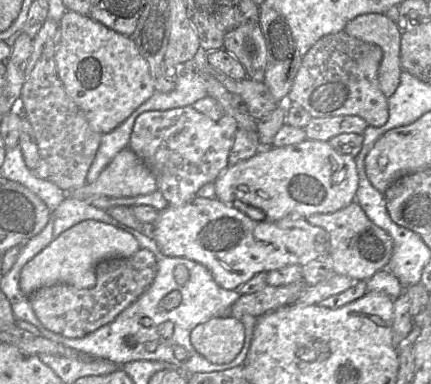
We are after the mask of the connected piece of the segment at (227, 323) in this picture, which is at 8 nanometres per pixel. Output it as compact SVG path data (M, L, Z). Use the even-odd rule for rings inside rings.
M216 317L197 325L190 334L195 350L208 361L227 364L243 348L245 329L240 319Z

